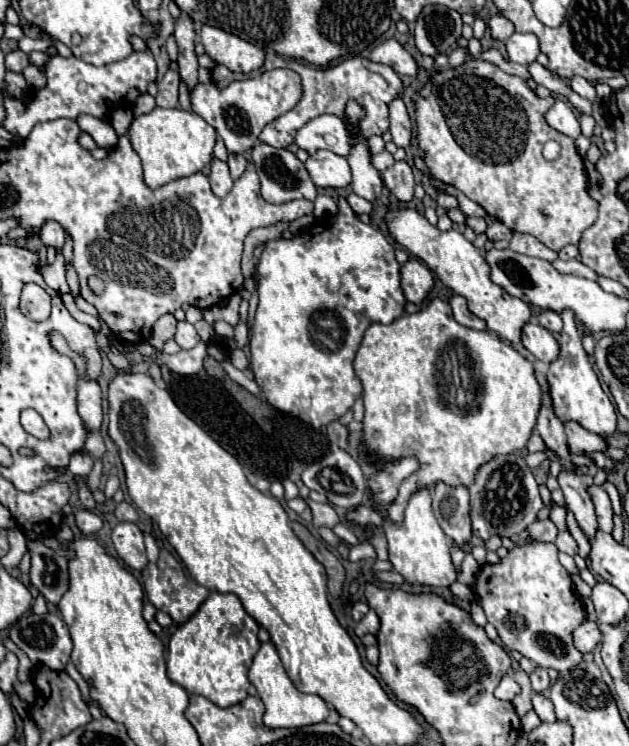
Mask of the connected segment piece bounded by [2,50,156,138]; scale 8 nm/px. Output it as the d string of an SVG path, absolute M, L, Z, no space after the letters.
M150 50L132 52L128 58L106 66L92 66L76 56L64 58L60 54L54 54L46 62L46 80L46 86L36 90L32 98L30 92L26 92L22 98L14 98L6 90L2 92L2 102L6 110L2 126L8 132L26 138L38 122L50 122L56 118L76 120L82 114L104 118L116 106L130 106L136 102L138 96L146 92L148 84L156 80L156 62Z

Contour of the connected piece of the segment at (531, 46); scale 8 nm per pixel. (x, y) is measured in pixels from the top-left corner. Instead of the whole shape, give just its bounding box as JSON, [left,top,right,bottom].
[506,32,540,66]

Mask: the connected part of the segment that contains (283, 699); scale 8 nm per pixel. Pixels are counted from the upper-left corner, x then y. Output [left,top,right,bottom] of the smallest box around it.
[248,644,330,728]

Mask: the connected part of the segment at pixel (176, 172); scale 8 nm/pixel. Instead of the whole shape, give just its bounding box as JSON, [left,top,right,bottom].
[128,108,216,190]

